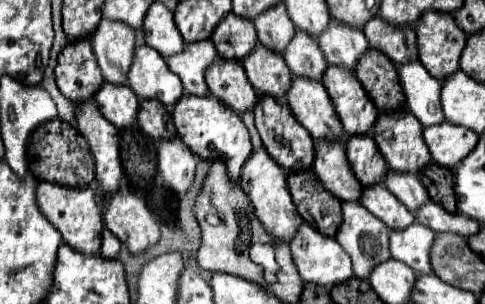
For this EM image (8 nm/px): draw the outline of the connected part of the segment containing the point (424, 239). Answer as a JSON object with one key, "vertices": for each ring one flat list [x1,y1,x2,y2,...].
{"vertices":[[412,222,408,228,390,232,390,254,392,258,408,264,414,272,430,274,432,242,434,232,420,222]]}

